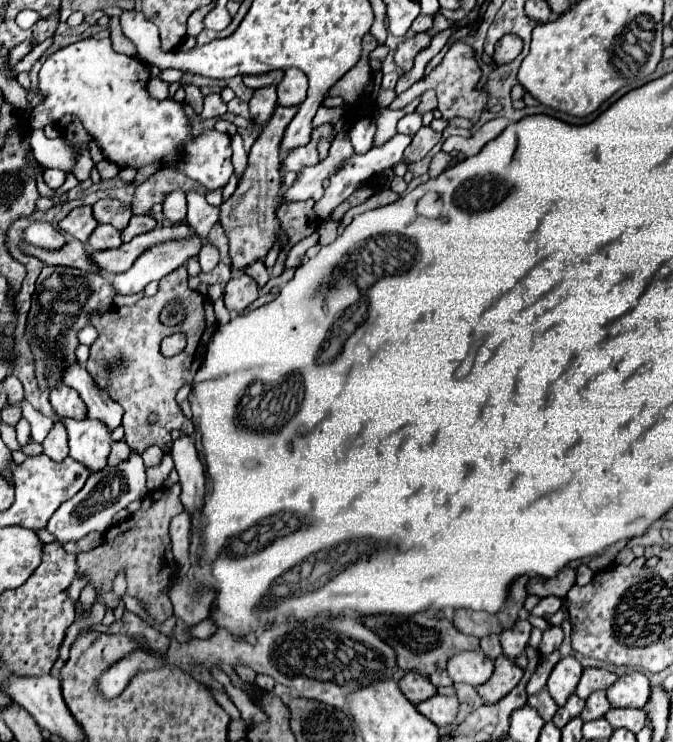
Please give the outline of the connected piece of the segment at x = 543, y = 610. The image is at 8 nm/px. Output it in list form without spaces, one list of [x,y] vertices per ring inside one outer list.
[[[549,596],[549,598],[543,598],[543,600],[531,610],[531,614],[533,614],[533,616],[553,616],[559,608],[561,608],[561,598]]]

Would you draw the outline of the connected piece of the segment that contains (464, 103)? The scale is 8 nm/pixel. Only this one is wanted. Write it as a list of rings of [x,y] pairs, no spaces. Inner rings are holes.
[[[455,42],[449,52],[443,56],[441,64],[437,68],[433,68],[433,72],[429,76],[425,76],[423,80],[419,80],[411,86],[408,90],[405,90],[403,94],[399,94],[393,104],[389,106],[391,110],[401,110],[405,108],[407,104],[411,102],[418,96],[420,96],[424,91],[428,89],[433,89],[437,92],[437,100],[439,100],[439,112],[443,114],[443,120],[453,120],[457,116],[461,118],[467,118],[471,122],[477,122],[479,116],[483,114],[483,110],[487,108],[487,100],[489,100],[489,94],[485,90],[481,90],[477,84],[481,80],[481,66],[475,58],[475,50],[465,44],[465,42]]]

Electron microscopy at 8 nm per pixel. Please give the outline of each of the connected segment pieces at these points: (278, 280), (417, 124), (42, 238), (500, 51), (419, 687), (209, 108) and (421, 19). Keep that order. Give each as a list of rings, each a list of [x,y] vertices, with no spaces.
[[[296,268],[285,270],[280,276],[272,277],[265,285],[265,293],[272,289],[272,285],[277,285],[278,287],[284,286],[291,278],[293,278]]]
[[[419,110],[413,112],[412,115],[406,115],[399,120],[397,124],[397,132],[401,134],[415,135],[422,127],[422,116]]]
[[[31,224],[25,230],[25,240],[43,250],[61,250],[69,240],[49,224]]]
[[[505,34],[495,46],[493,60],[495,64],[509,64],[511,60],[515,60],[521,54],[521,50],[523,50],[521,38],[515,34]]]
[[[409,672],[399,680],[399,688],[401,692],[407,696],[409,702],[413,702],[415,706],[431,696],[437,694],[437,688],[429,682],[429,678],[417,674],[417,672]]]
[[[207,94],[205,96],[205,108],[201,112],[203,118],[219,118],[227,112],[227,104],[221,100],[219,94]]]
[[[419,14],[417,18],[415,18],[415,22],[411,24],[411,32],[425,32],[425,30],[429,30],[431,28],[431,24],[433,24],[433,18],[431,16],[425,16],[425,14]]]

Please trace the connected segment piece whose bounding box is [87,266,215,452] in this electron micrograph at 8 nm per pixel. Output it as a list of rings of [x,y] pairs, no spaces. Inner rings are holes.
[[[181,266],[171,274],[159,280],[159,292],[151,298],[143,296],[133,306],[113,308],[105,314],[93,314],[93,326],[99,332],[99,338],[91,344],[91,358],[87,360],[87,370],[93,374],[95,382],[109,392],[109,396],[119,402],[125,410],[123,428],[125,442],[137,452],[143,452],[147,446],[157,444],[163,452],[171,450],[171,430],[181,430],[193,434],[193,422],[183,416],[183,410],[177,406],[175,394],[183,382],[193,382],[193,376],[201,368],[207,352],[209,338],[215,332],[215,314],[213,304],[199,292],[189,290],[187,286],[187,268]],[[171,302],[181,302],[185,308],[185,320],[177,326],[165,326],[159,320],[161,310]],[[173,332],[183,332],[187,336],[187,346],[181,354],[165,358],[159,352],[159,344],[165,336]],[[157,414],[157,420],[151,424],[149,416]]]

